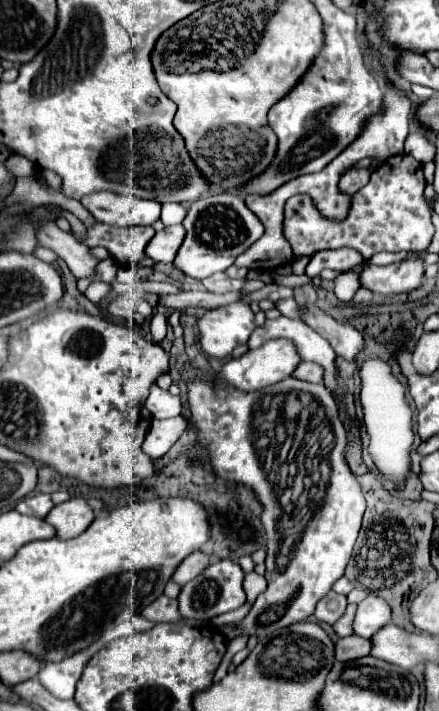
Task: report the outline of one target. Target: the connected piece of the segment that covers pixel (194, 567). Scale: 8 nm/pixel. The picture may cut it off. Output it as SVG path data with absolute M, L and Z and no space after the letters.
M194 551L192 555L188 555L188 559L184 559L184 563L180 563L176 573L172 575L172 581L176 581L178 585L184 585L190 579L196 579L208 565L210 565L210 555L202 551Z

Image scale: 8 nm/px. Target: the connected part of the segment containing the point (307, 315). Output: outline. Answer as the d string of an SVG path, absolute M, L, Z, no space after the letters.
M300 307L304 321L316 329L320 335L324 335L324 339L332 345L332 349L336 351L338 357L344 357L350 363L356 363L358 353L366 351L366 343L362 333L358 333L352 325L348 323L338 323L336 319L332 319L330 315L326 315L320 309L306 309Z

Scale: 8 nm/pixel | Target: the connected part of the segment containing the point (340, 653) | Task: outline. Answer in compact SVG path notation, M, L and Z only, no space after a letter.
M350 635L350 637L338 639L336 643L336 659L342 663L366 657L370 651L372 651L372 641L360 635Z

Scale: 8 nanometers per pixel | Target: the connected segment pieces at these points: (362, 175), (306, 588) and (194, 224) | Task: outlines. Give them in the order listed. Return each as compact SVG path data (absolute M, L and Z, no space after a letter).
M350 169L342 181L340 181L340 191L354 195L360 187L364 187L370 179L370 169Z
M288 377L284 383L266 387L264 391L254 391L252 395L232 391L220 381L216 387L200 379L190 379L186 385L192 403L192 421L196 423L198 431L196 435L202 445L208 445L216 475L252 487L260 503L264 503L262 523L268 535L268 589L258 595L250 613L242 621L222 625L220 631L228 639L240 635L266 637L276 627L284 629L292 623L300 623L312 617L316 603L326 597L332 585L344 575L344 569L352 557L352 547L362 525L366 503L360 491L360 483L354 479L344 459L344 425L338 419L336 401L332 395L328 395L324 385L304 383L300 379Z
M208 195L194 201L184 219L184 229L186 237L176 253L174 267L198 281L218 271L226 271L230 265L234 265L236 257L254 245L264 233L262 223L236 195Z

